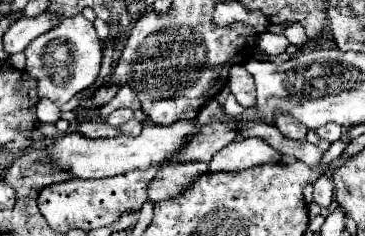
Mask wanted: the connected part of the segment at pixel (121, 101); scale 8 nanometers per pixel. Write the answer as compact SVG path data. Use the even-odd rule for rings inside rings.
M123 85L123 87L119 89L119 93L117 93L103 109L107 109L107 113L111 113L111 111L115 111L115 109L119 109L119 107L129 107L129 109L133 109L133 111L141 109L139 99L137 99L137 95L131 91L129 85Z

